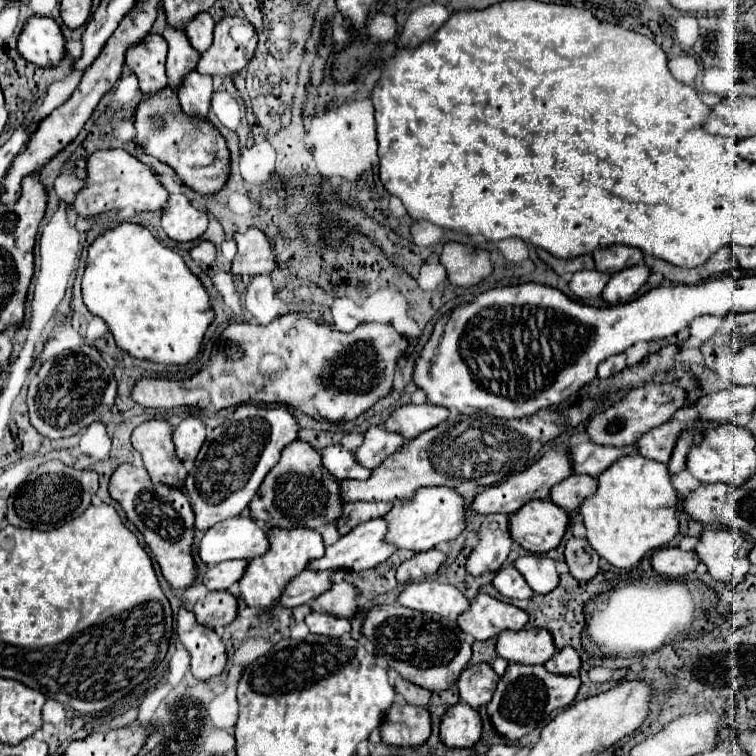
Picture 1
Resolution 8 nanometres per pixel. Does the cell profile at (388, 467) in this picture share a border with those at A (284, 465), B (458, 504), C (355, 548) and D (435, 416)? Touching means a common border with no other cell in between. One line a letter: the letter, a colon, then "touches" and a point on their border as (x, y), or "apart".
A: touches (339, 493)
B: touches (422, 487)
C: apart
D: touches (430, 428)

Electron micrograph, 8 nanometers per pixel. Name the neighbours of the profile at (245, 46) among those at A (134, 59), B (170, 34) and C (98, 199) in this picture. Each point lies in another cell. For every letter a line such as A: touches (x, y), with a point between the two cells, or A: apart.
A: apart
B: touches (197, 62)
C: apart

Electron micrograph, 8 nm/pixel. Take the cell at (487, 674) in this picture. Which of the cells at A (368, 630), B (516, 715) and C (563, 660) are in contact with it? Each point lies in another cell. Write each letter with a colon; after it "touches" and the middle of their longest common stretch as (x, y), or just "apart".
A: touches (460, 673)
B: touches (493, 692)
C: apart

